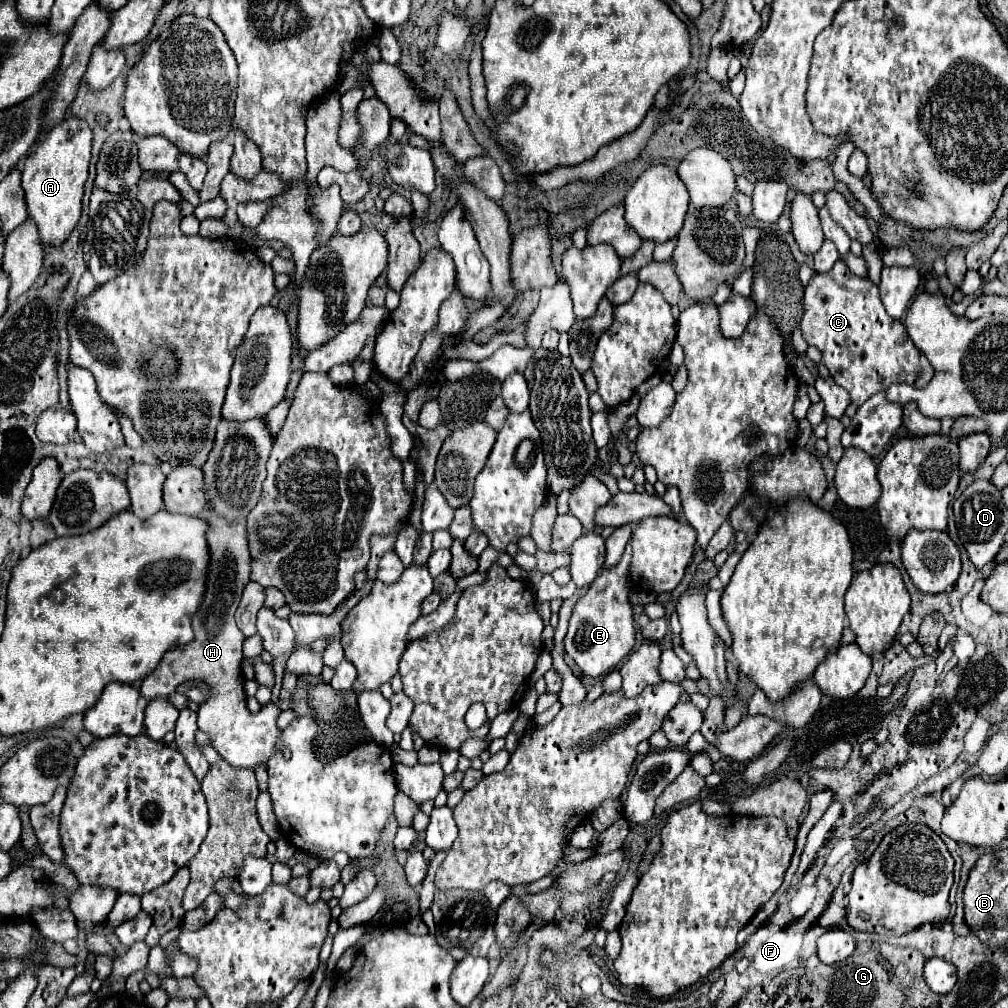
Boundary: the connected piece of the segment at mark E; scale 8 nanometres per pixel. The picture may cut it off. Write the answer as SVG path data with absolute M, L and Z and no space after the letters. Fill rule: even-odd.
M628 544L618 566L600 572L600 576L592 582L588 594L580 598L580 602L572 612L568 634L564 638L564 648L568 656L574 658L574 662L578 664L584 676L600 678L612 672L634 648L636 628L632 620L632 606L628 602L630 556L632 556L632 546Z

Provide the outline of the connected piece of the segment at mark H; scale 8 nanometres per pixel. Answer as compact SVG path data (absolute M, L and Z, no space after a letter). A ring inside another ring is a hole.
M214 512L206 518L210 524L208 544L210 544L210 574L204 602L194 616L192 624L196 630L196 638L172 652L166 652L160 660L158 668L142 680L140 694L146 700L168 698L176 692L182 682L206 682L210 686L210 698L200 706L198 728L210 736L212 748L232 766L238 768L256 768L258 764L266 764L274 752L274 746L280 738L280 730L276 726L276 718L280 710L273 702L262 705L260 712L252 716L246 708L244 694L244 674L240 662L244 634L238 630L234 612L240 602L240 594L248 584L250 576L250 552L246 542L246 520L228 522Z

